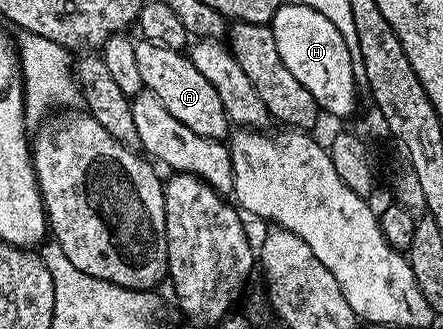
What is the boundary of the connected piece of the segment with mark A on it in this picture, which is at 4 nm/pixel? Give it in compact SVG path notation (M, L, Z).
M140 40L136 42L134 60L138 60L138 73L144 81L143 89L158 96L158 100L166 104L166 109L170 111L170 116L174 116L174 120L182 120L182 124L186 124L190 132L198 132L198 136L206 138L220 140L225 137L224 133L229 133L226 108L222 108L218 92L214 92L210 80L206 80L206 76L202 76L202 72L194 68L187 53Z

